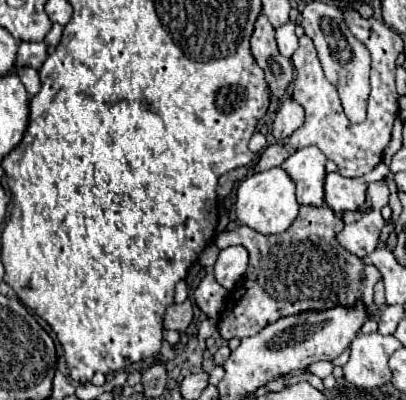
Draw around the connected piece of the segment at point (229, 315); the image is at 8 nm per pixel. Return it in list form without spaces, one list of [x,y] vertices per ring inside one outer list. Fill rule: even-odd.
[[[299,205],[299,215],[295,217],[295,221],[291,223],[291,227],[283,233],[277,235],[263,235],[257,233],[245,225],[233,229],[233,231],[223,231],[217,235],[215,245],[219,249],[225,249],[227,245],[243,245],[249,251],[249,267],[247,267],[247,275],[245,281],[235,287],[229,293],[229,301],[227,307],[217,323],[217,329],[221,333],[221,337],[225,341],[233,339],[233,337],[251,337],[257,335],[263,327],[267,327],[269,323],[277,321],[279,317],[287,317],[287,315],[295,315],[301,311],[321,311],[321,309],[329,309],[333,305],[347,305],[351,307],[353,303],[357,303],[361,299],[361,279],[363,279],[363,265],[361,259],[343,251],[337,243],[337,233],[343,229],[343,221],[341,217],[329,209],[329,207],[315,207],[315,205]]]

